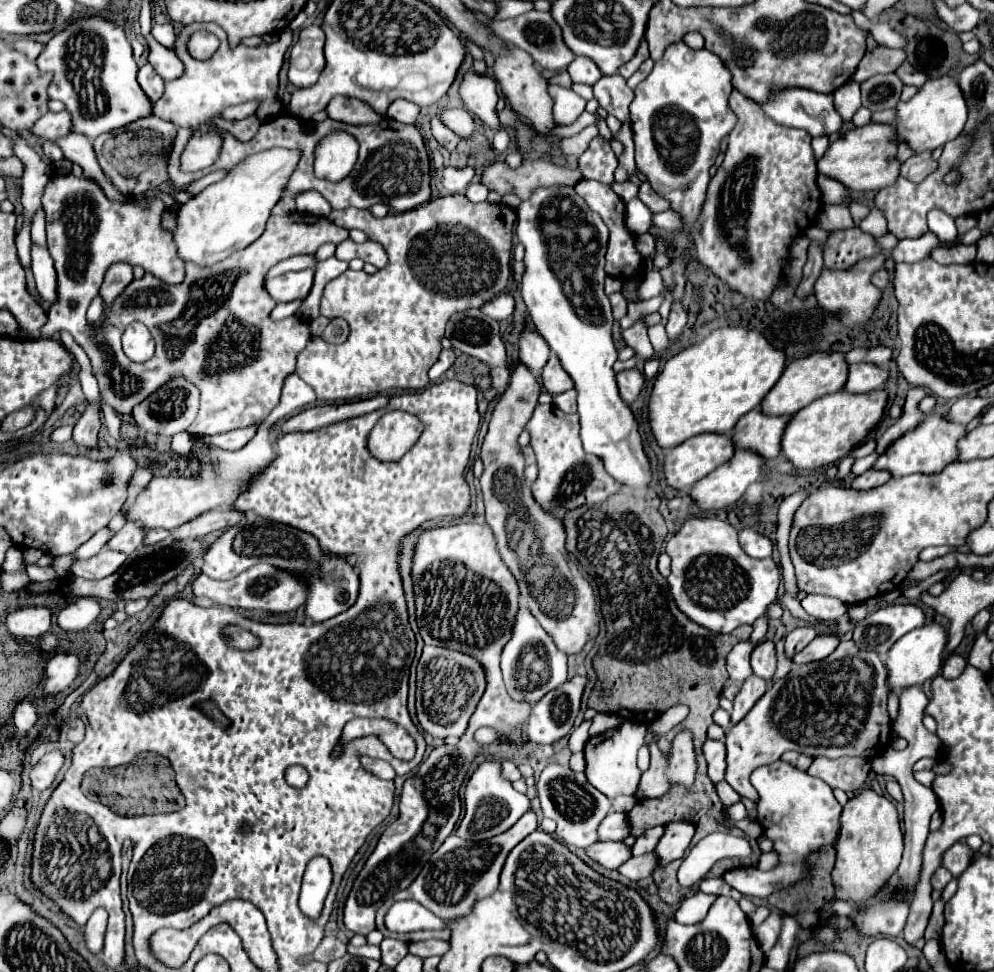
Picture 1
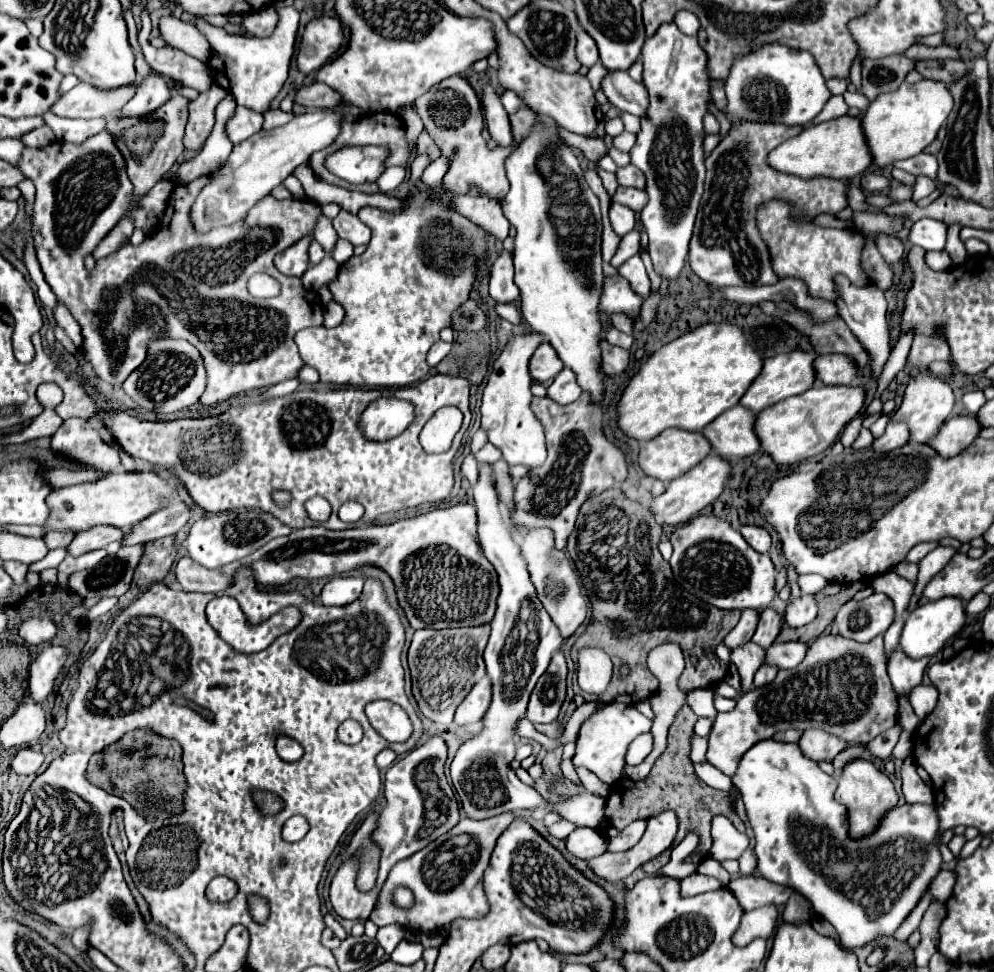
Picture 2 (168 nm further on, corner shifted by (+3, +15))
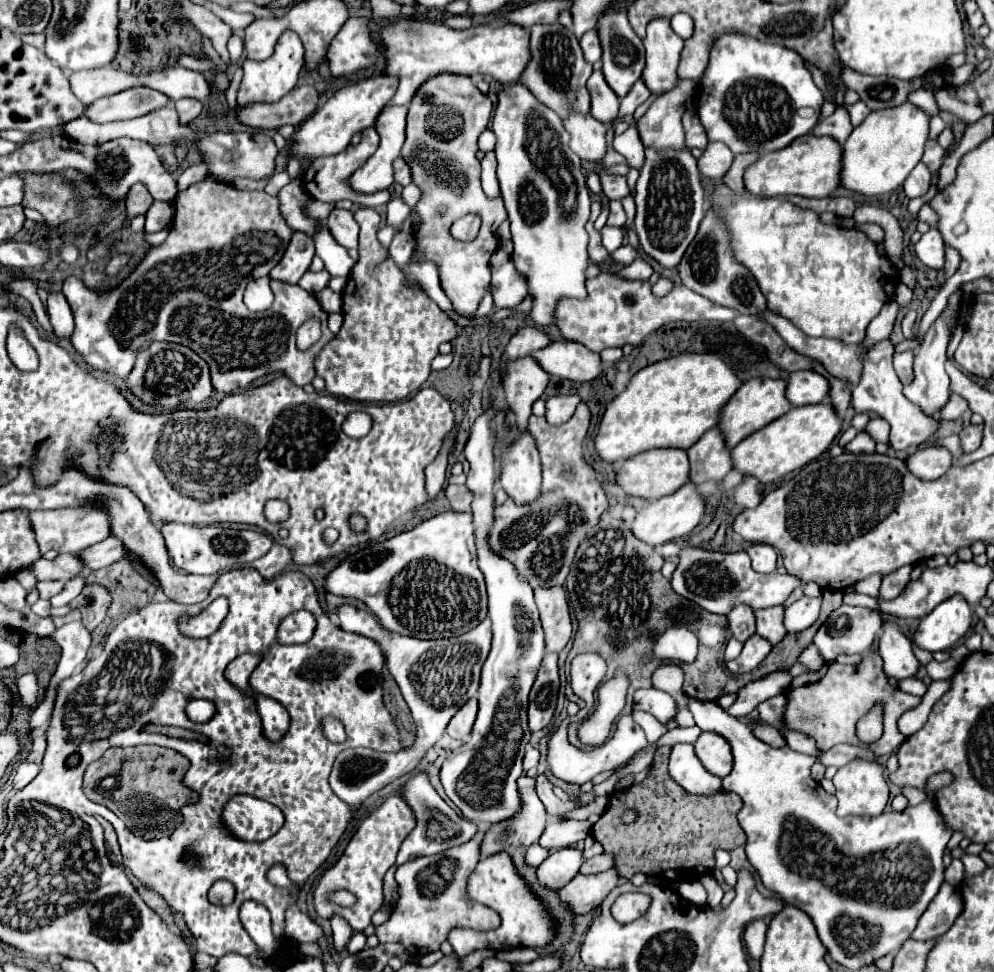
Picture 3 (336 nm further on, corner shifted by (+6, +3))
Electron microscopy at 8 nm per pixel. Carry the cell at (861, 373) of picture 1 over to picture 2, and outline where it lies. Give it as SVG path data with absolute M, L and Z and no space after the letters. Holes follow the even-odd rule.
M818 356L814 360L814 372L816 382L820 380L826 386L842 386L858 378L858 370L850 356Z

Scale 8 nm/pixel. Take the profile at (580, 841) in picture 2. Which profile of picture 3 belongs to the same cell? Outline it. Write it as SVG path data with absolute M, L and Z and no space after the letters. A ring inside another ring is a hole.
M555 848L551 850L549 858L537 868L537 876L541 884L559 890L579 874L583 860L585 856L577 848Z

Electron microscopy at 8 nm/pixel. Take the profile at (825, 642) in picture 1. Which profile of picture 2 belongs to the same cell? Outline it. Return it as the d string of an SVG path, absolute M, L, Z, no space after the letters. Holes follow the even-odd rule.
M786 642L786 644L772 644L768 650L766 650L766 658L764 658L764 664L768 666L774 666L778 670L792 670L796 668L804 654L806 654L806 644L802 642Z

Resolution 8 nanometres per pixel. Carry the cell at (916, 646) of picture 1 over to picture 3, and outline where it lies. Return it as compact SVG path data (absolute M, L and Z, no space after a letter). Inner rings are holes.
M951 596L919 622L913 642L931 654L949 650L969 630L971 614L971 606L961 596Z

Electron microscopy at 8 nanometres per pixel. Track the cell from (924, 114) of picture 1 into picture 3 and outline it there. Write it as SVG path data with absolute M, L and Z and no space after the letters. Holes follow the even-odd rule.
M911 102L871 112L843 144L841 186L865 196L897 190L923 156L925 142L929 140L929 122L931 116Z

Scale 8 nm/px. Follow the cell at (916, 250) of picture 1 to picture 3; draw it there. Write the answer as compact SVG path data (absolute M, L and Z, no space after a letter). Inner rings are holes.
M931 228L927 234L923 234L921 240L915 244L915 254L929 268L933 268L933 270L943 268L945 242L943 242L943 236L939 234L939 230Z

